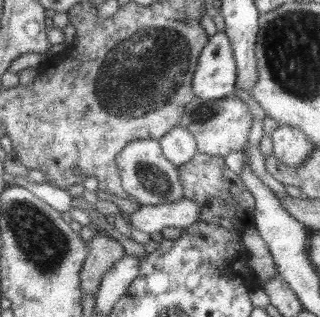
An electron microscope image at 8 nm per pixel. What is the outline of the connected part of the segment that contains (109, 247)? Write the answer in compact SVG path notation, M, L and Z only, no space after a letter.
M97 230L92 239L87 242L87 249L88 254L79 273L80 285L82 295L90 293L96 297L104 274L124 258L126 253L116 239Z

